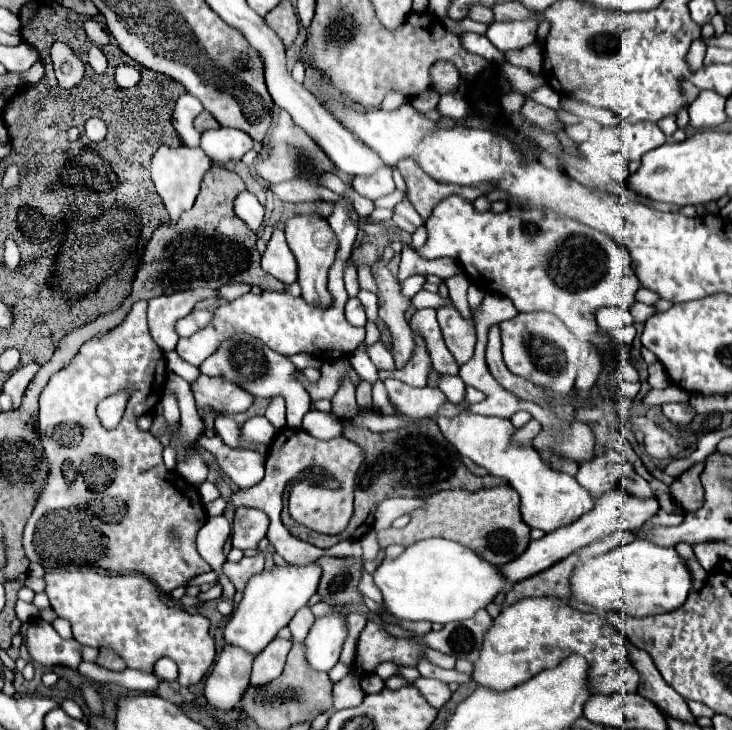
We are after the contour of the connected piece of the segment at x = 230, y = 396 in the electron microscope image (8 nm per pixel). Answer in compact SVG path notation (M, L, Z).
M200 376L196 384L192 384L192 392L196 398L196 404L208 404L216 412L235 414L246 412L254 396L240 388L238 384L232 384L232 380L224 378L212 378L212 376Z

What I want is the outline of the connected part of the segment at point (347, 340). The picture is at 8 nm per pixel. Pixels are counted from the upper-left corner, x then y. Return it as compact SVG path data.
M338 202L332 216L328 218L332 230L338 236L338 252L336 252L336 262L330 268L328 274L328 292L332 296L332 304L328 308L316 308L306 304L306 300L302 296L292 298L292 294L288 290L284 292L262 292L262 294L244 294L232 302L224 302L214 310L214 318L212 322L202 328L200 332L196 332L190 338L182 338L176 346L176 352L190 364L200 366L212 352L216 352L216 348L228 340L228 336L236 336L240 332L256 336L258 340L262 340L268 348L276 350L282 356L292 356L298 352L308 352L314 354L318 360L322 362L334 362L334 360L342 360L348 354L352 354L366 336L364 327L354 327L348 324L348 320L344 318L344 304L348 300L346 288L344 288L344 264L350 260L352 254L352 246L356 240L356 224L348 218L348 206Z

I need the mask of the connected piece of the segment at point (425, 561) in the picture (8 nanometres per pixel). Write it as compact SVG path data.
M446 538L420 540L408 546L404 554L400 554L396 560L384 560L374 574L374 582L384 594L386 610L394 614L396 618L414 620L414 622L428 620L428 622L440 622L440 624L472 618L478 610L484 610L496 598L498 592L508 588L508 582L496 564L488 564L486 560L476 556L476 552L472 552L470 548Z

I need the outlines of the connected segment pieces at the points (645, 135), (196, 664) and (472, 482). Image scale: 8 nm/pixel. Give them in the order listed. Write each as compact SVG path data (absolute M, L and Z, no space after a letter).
M638 122L618 124L618 140L620 140L620 154L626 158L626 162L640 160L646 152L662 146L668 142L664 132L654 122Z
M62 570L48 572L44 580L52 610L60 618L70 620L74 638L84 646L116 652L128 668L152 672L154 662L168 656L179 668L180 686L192 686L202 680L214 662L216 648L208 632L208 618L166 606L156 586L140 574L106 576L84 570Z
M412 420L408 428L400 428L394 432L370 432L364 428L354 428L346 426L344 436L352 442L356 442L364 450L364 464L358 470L356 478L356 490L354 490L354 516L348 524L348 528L338 534L338 536L326 536L318 534L314 530L308 530L306 526L298 524L292 520L288 510L282 516L284 526L298 536L300 540L306 540L310 544L316 544L320 548L330 548L342 540L348 538L362 538L362 532L368 532L372 528L372 514L374 508L384 500L384 498L394 498L398 496L412 496L412 498L422 498L436 494L440 490L450 490L450 488L470 488L470 490L480 490L480 488L492 488L498 486L496 476L474 476L458 458L454 450L442 450L440 452L440 428L434 420Z

